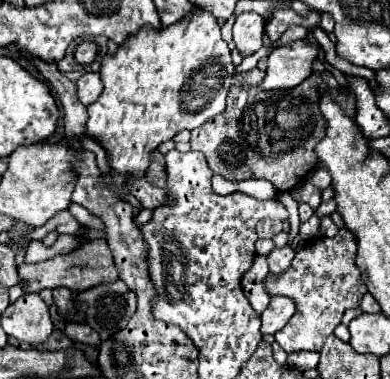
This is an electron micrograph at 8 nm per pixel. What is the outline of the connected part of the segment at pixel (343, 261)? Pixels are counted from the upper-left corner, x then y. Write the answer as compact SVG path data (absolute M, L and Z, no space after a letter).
M344 228L334 236L334 238L318 238L318 240L308 240L306 248L298 250L290 268L282 274L282 276L272 276L268 274L266 278L266 290L268 294L282 294L288 296L296 302L296 312L290 318L290 322L274 334L276 342L290 354L290 352L298 352L298 350L314 350L320 352L324 346L326 336L332 334L332 330L340 324L344 310L348 308L358 308L358 300L362 300L364 292L366 292L366 284L360 276L358 266L354 264L356 258L356 240L350 232L346 232Z

